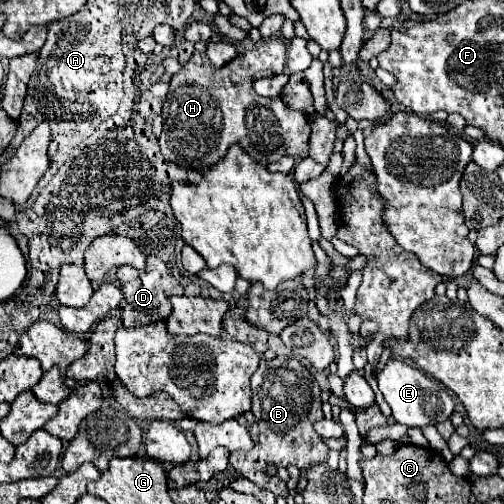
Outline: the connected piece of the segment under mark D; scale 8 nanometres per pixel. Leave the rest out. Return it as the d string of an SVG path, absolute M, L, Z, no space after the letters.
M157 256L147 257L144 270L121 266L117 270L117 278L119 278L121 290L123 290L123 304L121 304L123 326L143 326L143 324L151 324L157 320L165 320L171 312L169 296L183 294L183 286L173 278L173 274L165 266L165 262Z

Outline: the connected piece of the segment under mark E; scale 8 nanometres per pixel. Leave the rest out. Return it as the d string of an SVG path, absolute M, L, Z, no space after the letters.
M389 358L385 368L377 372L377 384L379 384L379 390L385 396L387 404L391 406L395 420L405 426L439 424L439 422L445 422L447 418L451 418L451 414L455 410L455 404L453 404L447 388L441 382L437 382L435 378L429 378L425 372L417 370L415 366L403 362L403 360Z

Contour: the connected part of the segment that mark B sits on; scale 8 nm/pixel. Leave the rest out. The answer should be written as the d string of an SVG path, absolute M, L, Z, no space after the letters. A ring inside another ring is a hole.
M277 360L259 362L259 368L251 374L253 390L253 414L255 424L251 426L251 438L255 446L249 452L231 454L231 466L239 476L253 480L257 486L271 490L275 496L287 496L287 486L277 476L265 476L263 470L269 464L287 468L289 464L299 470L307 470L313 464L327 460L327 446L321 436L315 432L313 422L323 418L321 412L321 390L317 380L307 368L297 366L297 370L281 366Z

